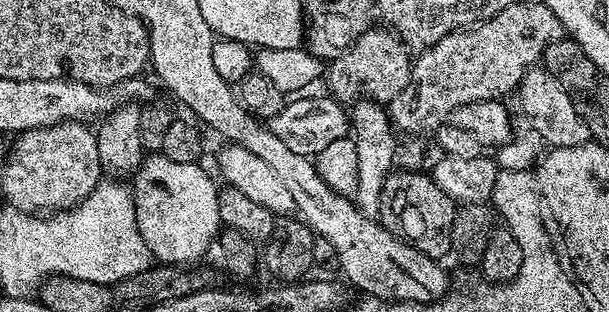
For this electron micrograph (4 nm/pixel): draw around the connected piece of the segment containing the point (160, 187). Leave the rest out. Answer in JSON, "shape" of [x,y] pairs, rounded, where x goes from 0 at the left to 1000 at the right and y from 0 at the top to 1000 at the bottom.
{"shape":[[[246,494],[217,567],[227,734],[258,843],[323,849],[330,837],[325,830],[353,779],[365,718],[358,670],[360,593],[351,590],[353,567],[345,567],[332,535],[330,522],[291,526],[274,500]]]}

